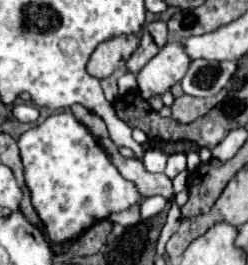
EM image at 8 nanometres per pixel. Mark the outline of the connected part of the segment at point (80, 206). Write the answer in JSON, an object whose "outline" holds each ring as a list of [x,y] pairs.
{"outline":[[[71,111],[47,117],[39,127],[23,133],[17,145],[33,207],[53,243],[75,239],[93,223],[111,213],[125,211],[139,201],[135,185],[119,175],[103,147],[99,147],[99,141],[71,115]]]}

